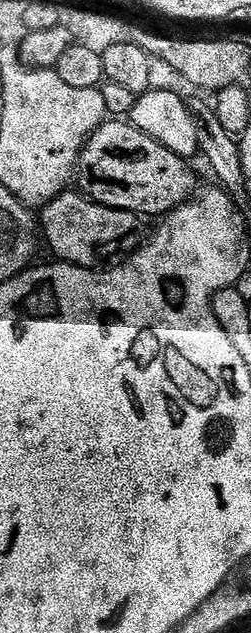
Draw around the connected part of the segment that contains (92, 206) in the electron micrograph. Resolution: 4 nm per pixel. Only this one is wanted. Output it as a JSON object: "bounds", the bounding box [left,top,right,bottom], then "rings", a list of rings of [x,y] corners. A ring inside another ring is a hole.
{"bounds":[41,191,137,266],"rings":[[[64,191],[41,210],[41,227],[50,249],[60,262],[88,266],[97,249],[107,247],[129,236],[135,229],[137,216],[127,210],[111,210],[94,203],[80,192]]]}

